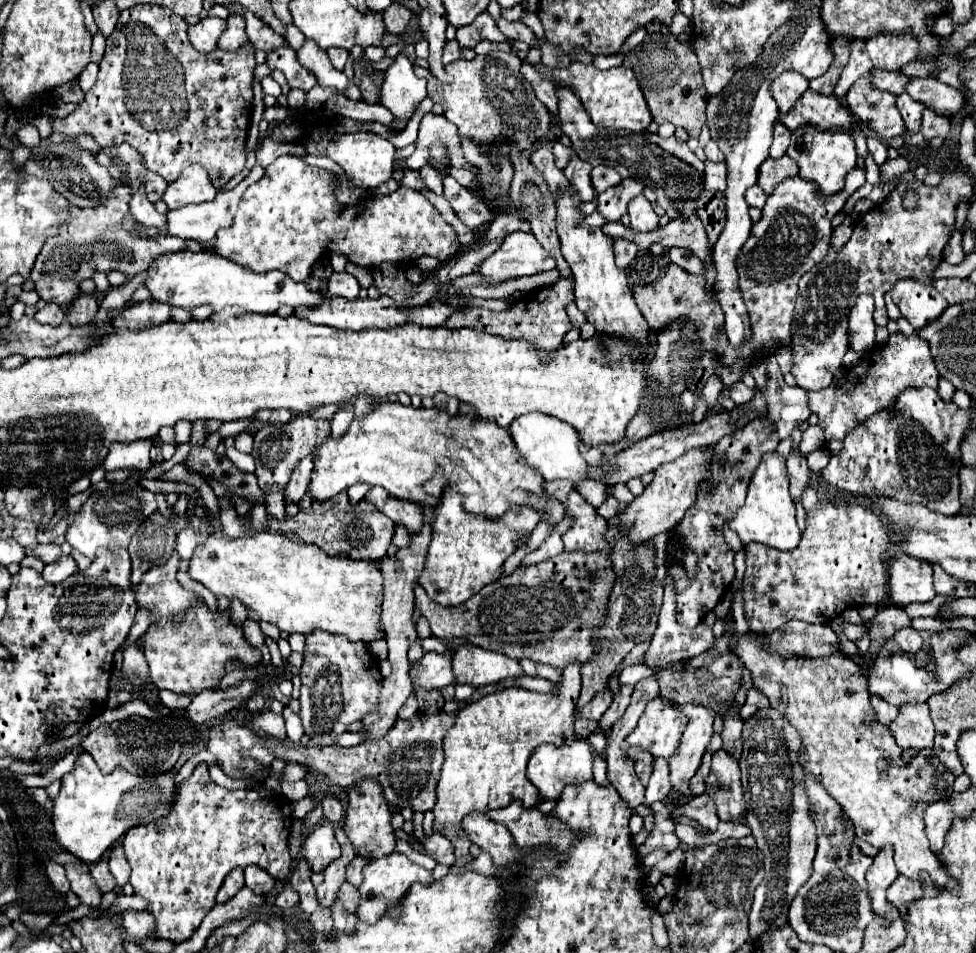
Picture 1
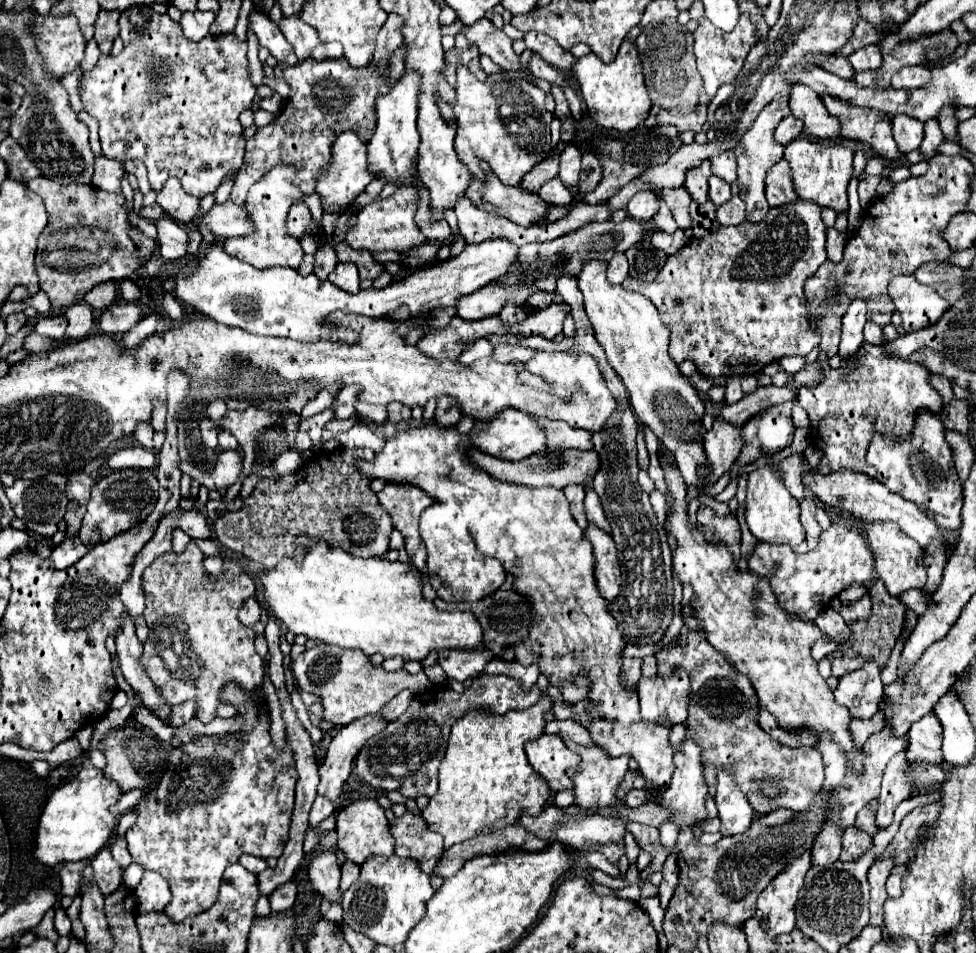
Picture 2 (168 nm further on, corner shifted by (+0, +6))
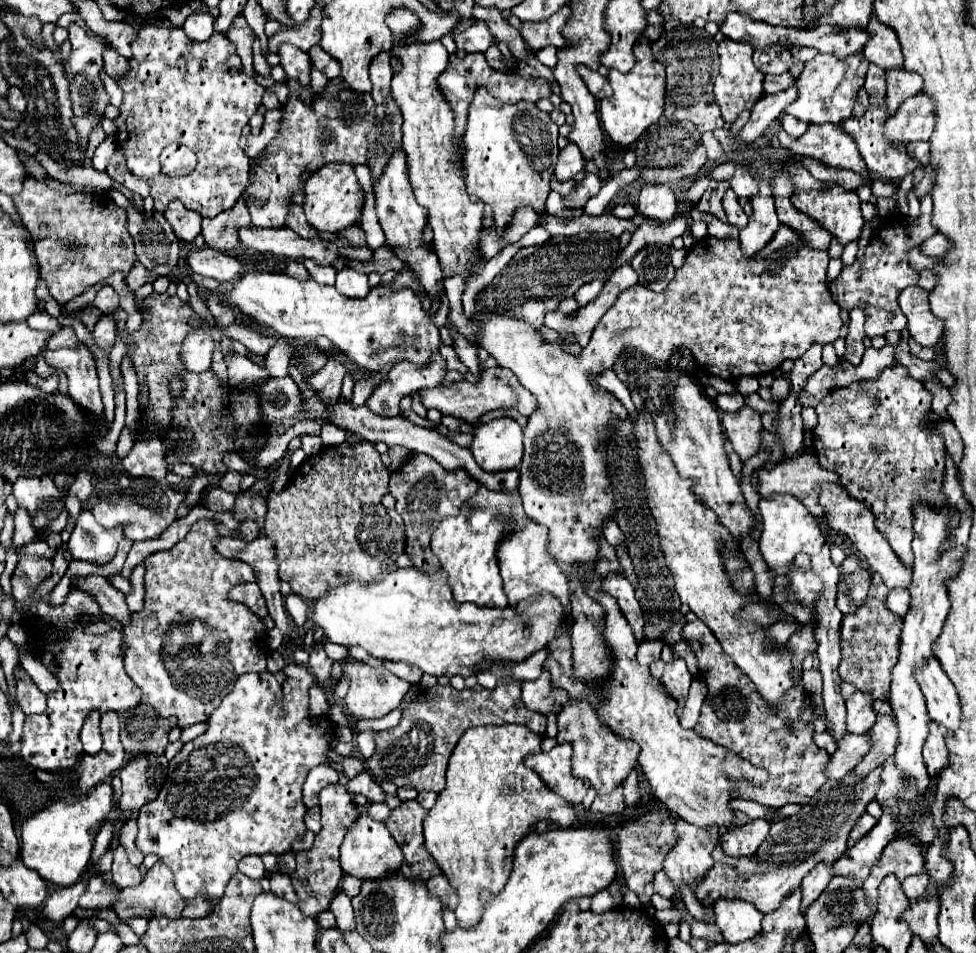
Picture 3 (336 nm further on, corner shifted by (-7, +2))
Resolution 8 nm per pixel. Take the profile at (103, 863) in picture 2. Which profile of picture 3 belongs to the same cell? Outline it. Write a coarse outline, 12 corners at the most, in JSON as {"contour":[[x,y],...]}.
{"contour":[[119,846],[113,858],[113,882],[119,888],[143,880],[141,868],[127,860]]}

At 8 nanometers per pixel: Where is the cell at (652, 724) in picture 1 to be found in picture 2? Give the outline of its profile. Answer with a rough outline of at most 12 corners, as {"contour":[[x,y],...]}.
{"contour":[[642,678],[636,690],[644,722],[686,722],[690,680]]}

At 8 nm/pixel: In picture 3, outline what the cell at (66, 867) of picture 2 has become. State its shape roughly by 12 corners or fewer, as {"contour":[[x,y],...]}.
{"contour":[[91,876],[79,906],[85,910],[111,908],[119,898],[115,884]]}

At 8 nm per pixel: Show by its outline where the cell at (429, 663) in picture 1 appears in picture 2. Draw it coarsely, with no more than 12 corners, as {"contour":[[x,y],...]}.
{"contour":[[488,650],[438,652],[438,664],[452,668],[458,682],[478,676]]}

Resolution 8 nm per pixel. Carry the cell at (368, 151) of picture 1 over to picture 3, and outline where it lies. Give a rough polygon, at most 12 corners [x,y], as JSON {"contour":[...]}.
{"contour":[[331,162],[303,186],[315,230],[349,228],[363,206],[351,164]]}

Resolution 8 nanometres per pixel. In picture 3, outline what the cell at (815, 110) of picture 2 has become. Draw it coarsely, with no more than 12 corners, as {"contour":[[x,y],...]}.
{"contour":[[811,124],[799,138],[779,127],[781,146],[853,170],[871,186],[855,140],[837,124]]}

